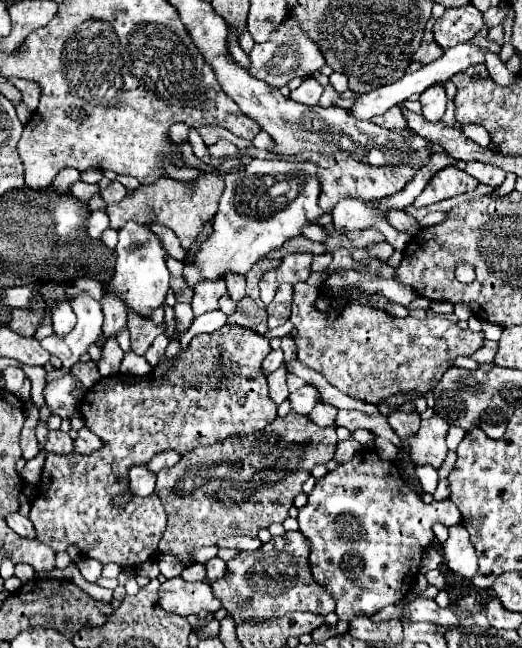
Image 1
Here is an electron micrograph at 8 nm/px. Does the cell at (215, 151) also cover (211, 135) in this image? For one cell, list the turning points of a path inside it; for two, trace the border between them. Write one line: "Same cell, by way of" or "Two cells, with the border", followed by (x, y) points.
Two cells, with the border (208, 146), (213, 145), (214, 143), (219, 143), (221, 140), (226, 140), (230, 143), (233, 143), (236, 147), (239, 147), (241, 149)

